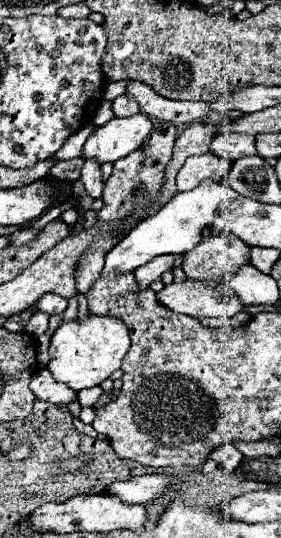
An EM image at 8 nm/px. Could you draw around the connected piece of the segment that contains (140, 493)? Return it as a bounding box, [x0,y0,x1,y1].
[105,474,171,504]

